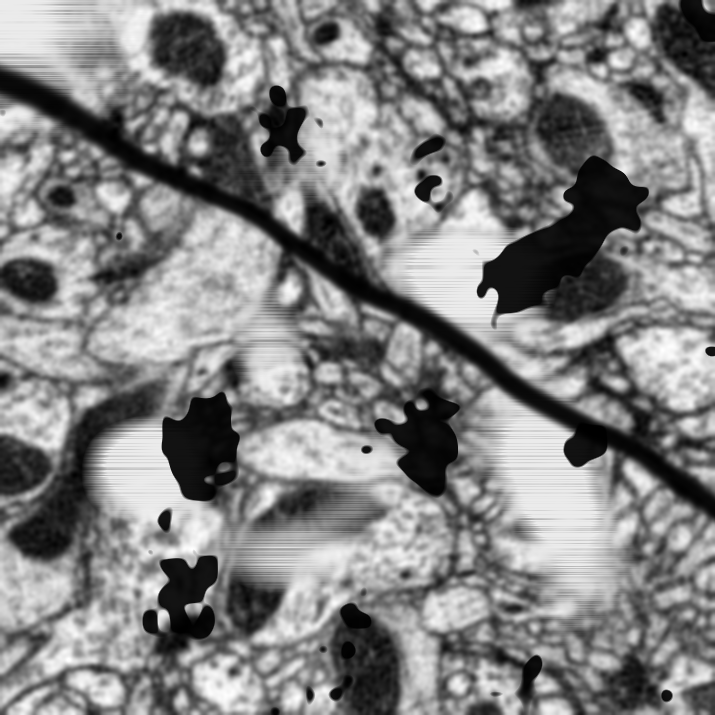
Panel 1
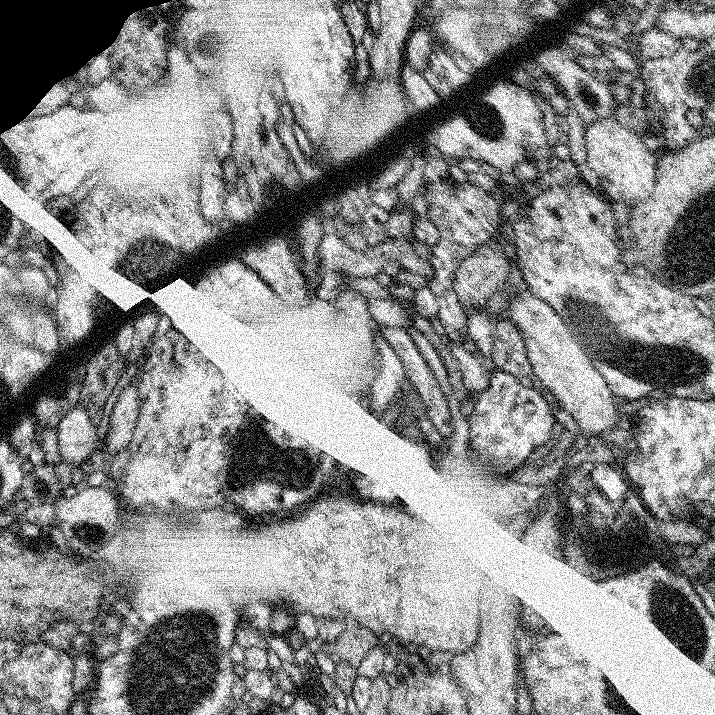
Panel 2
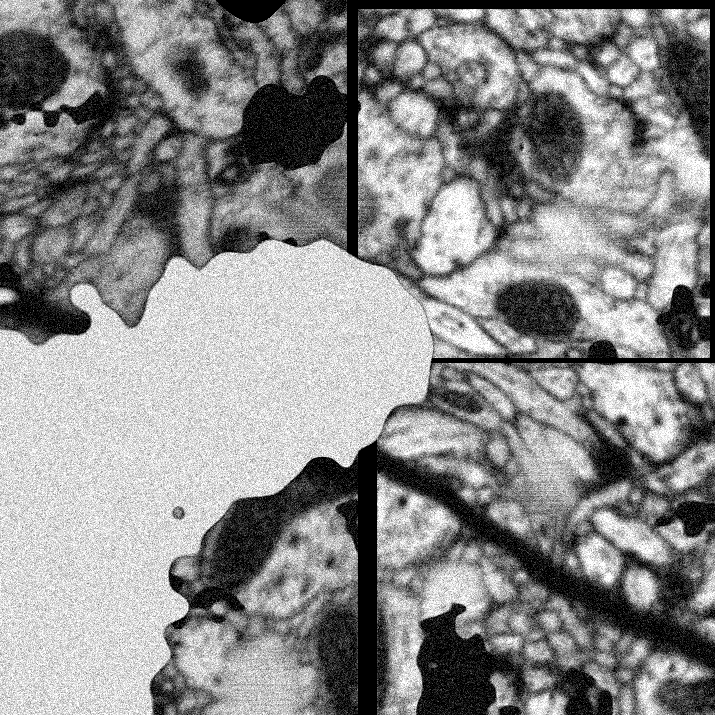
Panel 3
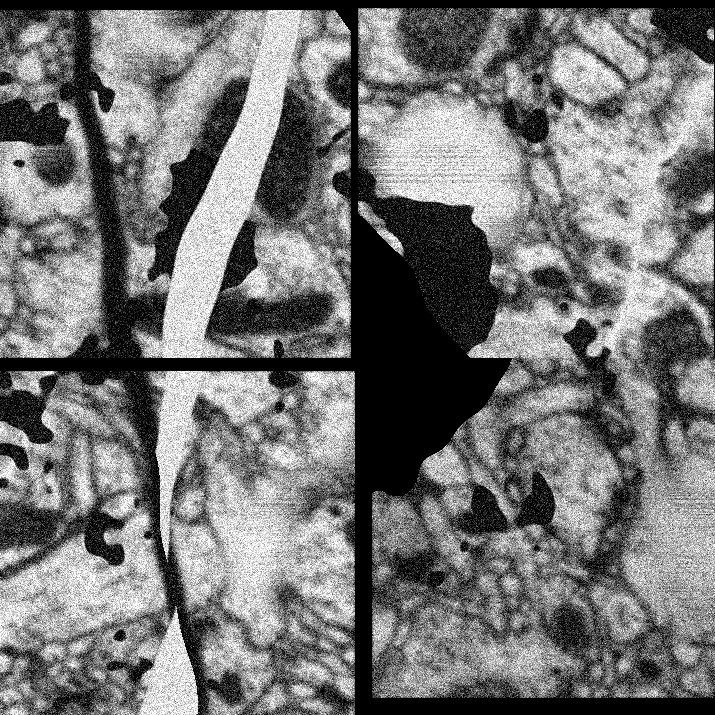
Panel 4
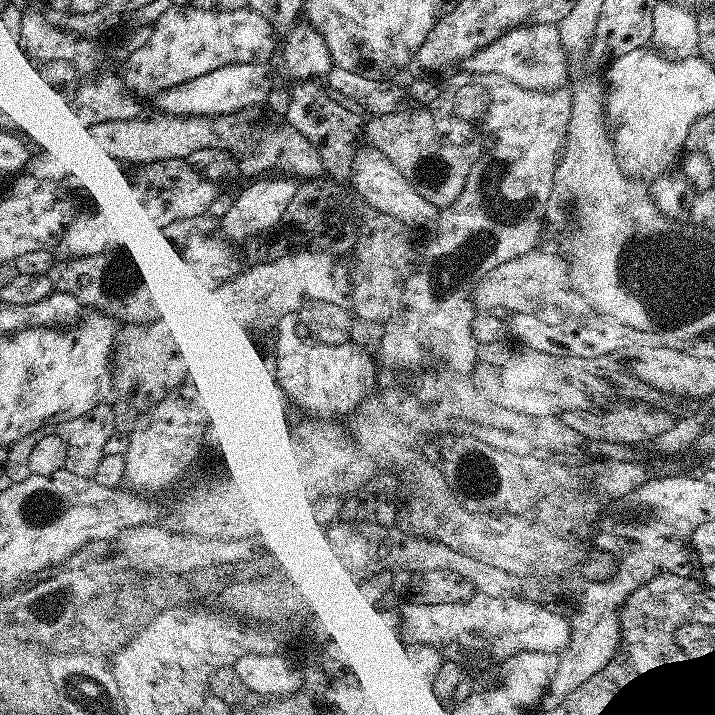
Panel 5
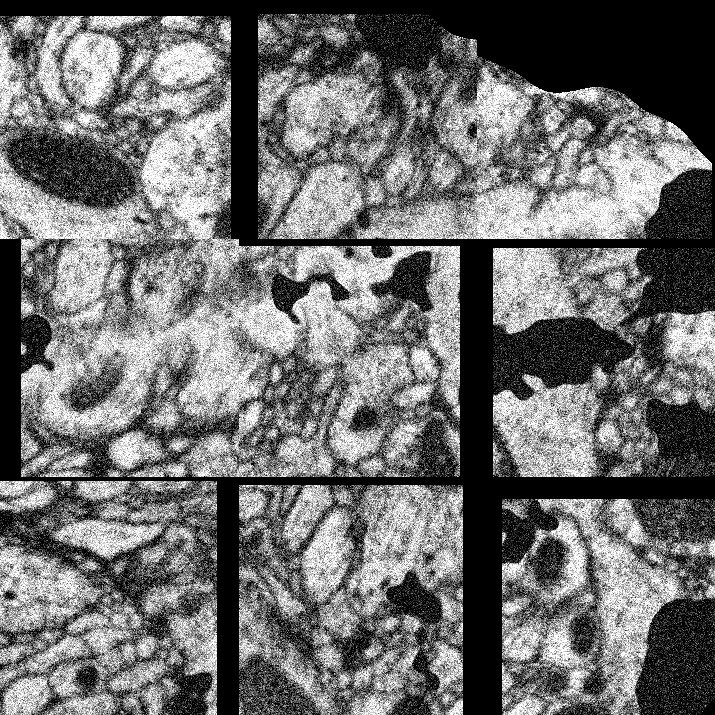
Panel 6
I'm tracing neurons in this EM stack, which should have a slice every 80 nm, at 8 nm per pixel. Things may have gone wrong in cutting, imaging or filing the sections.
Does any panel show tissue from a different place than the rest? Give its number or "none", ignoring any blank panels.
5

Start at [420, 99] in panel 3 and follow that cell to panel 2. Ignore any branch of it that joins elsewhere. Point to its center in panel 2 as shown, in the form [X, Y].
[125, 415]

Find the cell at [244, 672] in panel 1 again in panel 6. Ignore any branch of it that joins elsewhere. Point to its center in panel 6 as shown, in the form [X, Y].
[186, 63]

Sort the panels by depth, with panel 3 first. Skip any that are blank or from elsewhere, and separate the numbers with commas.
3, 1, 2, 4, 6

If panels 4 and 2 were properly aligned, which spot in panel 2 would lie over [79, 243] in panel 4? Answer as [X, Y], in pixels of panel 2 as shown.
[489, 190]

